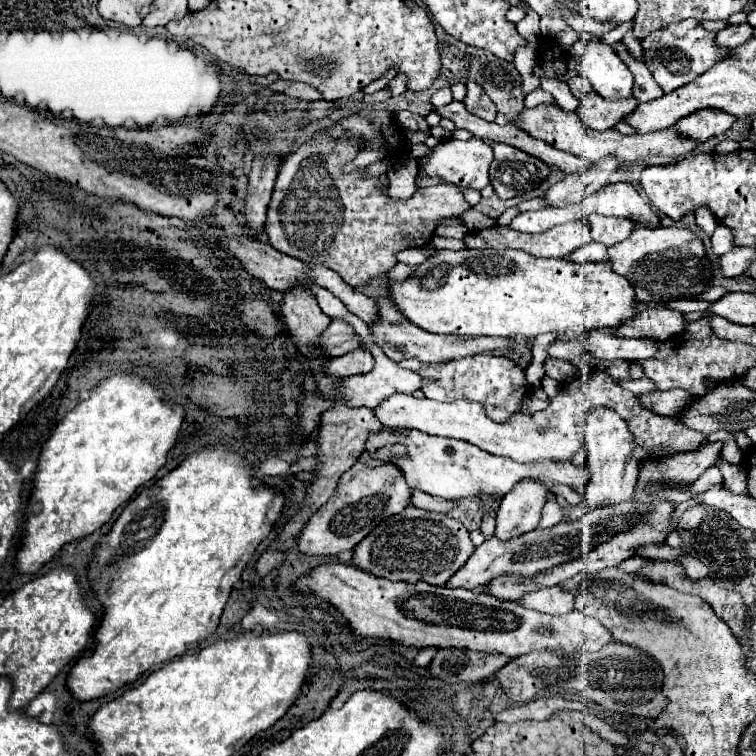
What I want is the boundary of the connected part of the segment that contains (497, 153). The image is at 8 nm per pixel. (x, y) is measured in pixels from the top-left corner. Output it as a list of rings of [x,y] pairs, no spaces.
[[[492,143],[494,161],[490,165],[490,183],[500,199],[512,199],[538,189],[550,175],[550,167],[516,147]]]

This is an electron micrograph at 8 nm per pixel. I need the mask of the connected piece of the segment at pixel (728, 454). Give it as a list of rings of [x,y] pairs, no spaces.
[[[721,430],[708,435],[708,441],[724,441],[724,449],[722,450],[722,457],[733,464],[740,464],[743,458],[742,451],[738,448],[734,437],[731,433]]]

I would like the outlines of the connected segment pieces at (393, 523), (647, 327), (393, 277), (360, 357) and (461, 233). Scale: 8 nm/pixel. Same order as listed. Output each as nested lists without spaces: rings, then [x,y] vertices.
[[[408,507],[396,517],[384,519],[360,545],[356,545],[352,561],[360,569],[368,569],[376,577],[400,579],[406,583],[426,581],[430,585],[446,585],[446,581],[468,561],[474,545],[466,527],[446,517],[444,513],[432,513],[418,507]]]
[[[650,305],[646,311],[636,315],[628,325],[620,325],[612,331],[618,339],[654,339],[668,341],[684,333],[688,321],[684,313],[666,305]]]
[[[398,263],[398,265],[388,273],[388,279],[390,279],[390,281],[398,281],[398,283],[402,283],[402,281],[406,281],[406,279],[410,277],[410,271],[412,271],[410,265],[406,265],[406,263]]]
[[[356,349],[350,351],[342,357],[336,357],[328,363],[328,373],[336,373],[338,377],[350,377],[350,375],[360,375],[368,373],[374,369],[374,357],[368,349]]]
[[[441,224],[436,228],[435,233],[445,238],[464,239],[469,233],[469,229],[464,224],[453,224],[449,226]]]

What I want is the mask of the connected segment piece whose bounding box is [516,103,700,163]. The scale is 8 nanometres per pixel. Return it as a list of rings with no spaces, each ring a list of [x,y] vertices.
[[[542,103],[534,109],[524,109],[522,121],[516,123],[520,129],[524,129],[528,135],[534,139],[540,139],[556,149],[568,151],[572,155],[578,155],[582,159],[588,159],[590,163],[596,163],[598,159],[614,153],[620,161],[638,161],[638,159],[648,159],[648,157],[684,157],[694,151],[694,147],[700,143],[692,137],[682,137],[676,127],[668,127],[664,131],[654,131],[654,133],[644,133],[644,135],[622,135],[614,129],[610,131],[594,131],[586,127],[578,113],[564,111],[558,107],[558,103]]]

